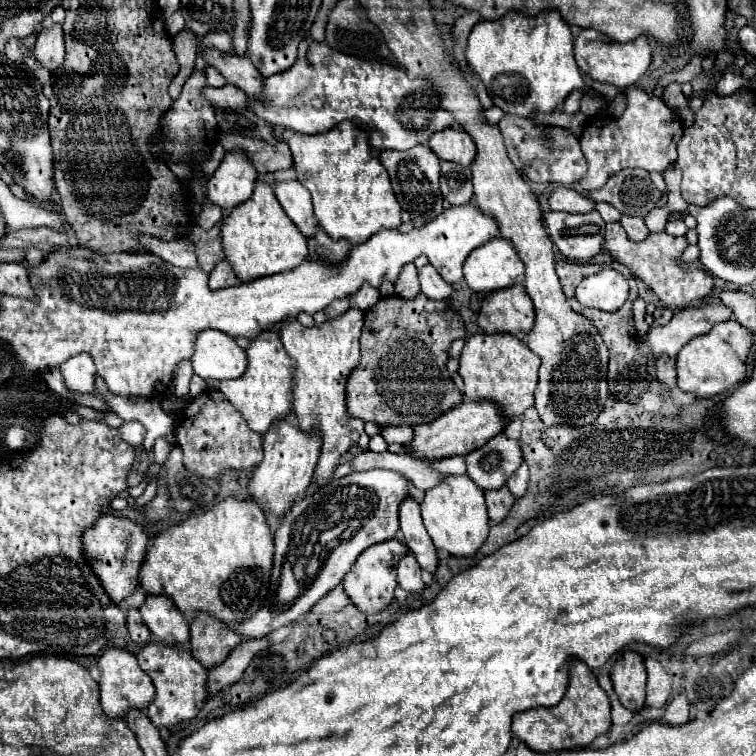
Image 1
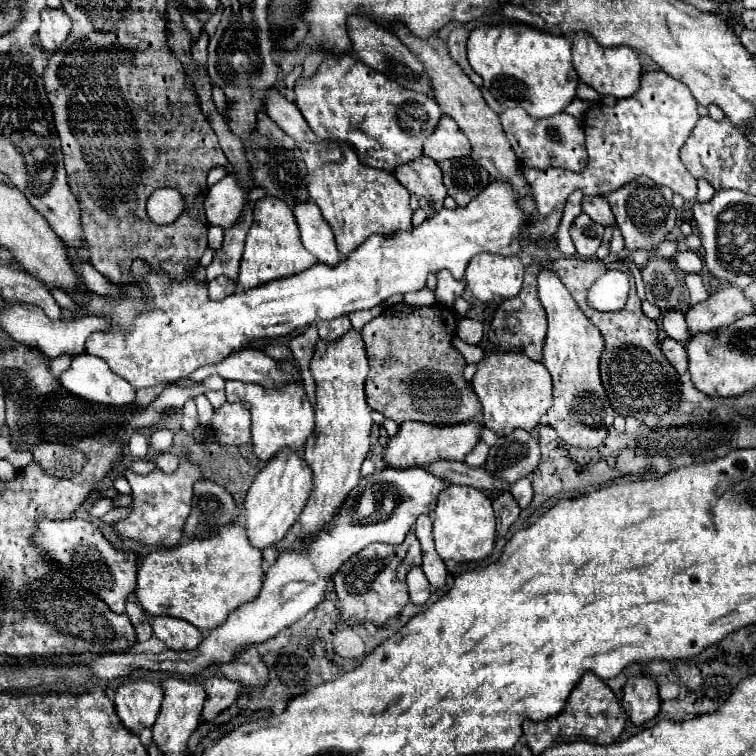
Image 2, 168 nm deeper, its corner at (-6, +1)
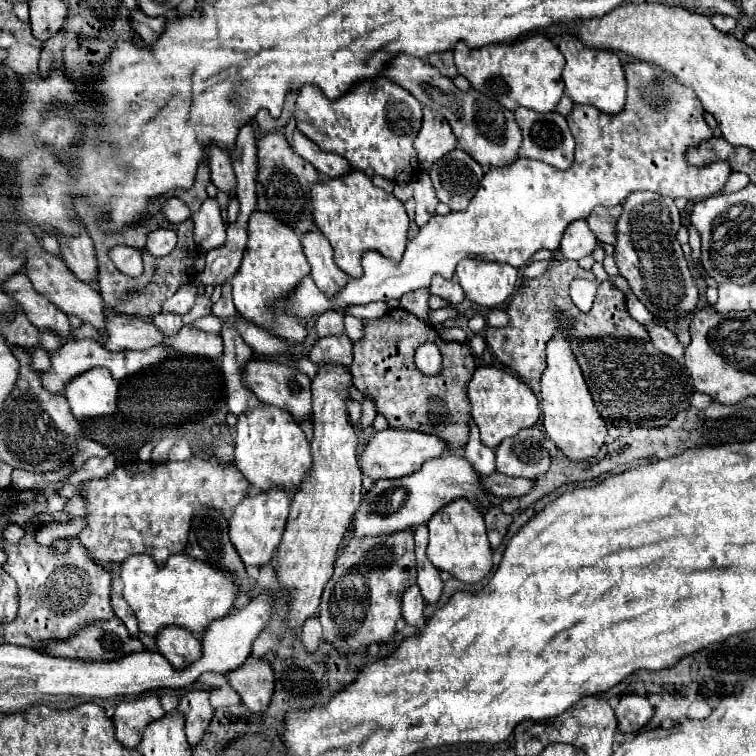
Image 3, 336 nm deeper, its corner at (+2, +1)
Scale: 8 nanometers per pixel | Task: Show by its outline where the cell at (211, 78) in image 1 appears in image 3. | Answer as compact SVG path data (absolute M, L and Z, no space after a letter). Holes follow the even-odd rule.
M210 149L210 179L220 191L228 195L232 195L230 191L236 189L236 177L230 155L222 149Z

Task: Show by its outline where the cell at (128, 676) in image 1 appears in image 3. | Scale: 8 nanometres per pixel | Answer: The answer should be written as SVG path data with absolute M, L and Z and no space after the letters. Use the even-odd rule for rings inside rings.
M154 695L122 701L116 707L116 715L114 715L116 739L124 747L134 749L142 741L144 729L152 721L158 721L162 717L164 717L164 709L162 709L158 697L154 697Z

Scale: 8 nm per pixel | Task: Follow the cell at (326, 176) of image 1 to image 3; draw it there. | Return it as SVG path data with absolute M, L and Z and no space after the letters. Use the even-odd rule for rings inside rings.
M352 171L338 179L328 179L312 185L312 207L318 231L334 249L334 263L350 277L362 275L360 259L366 251L378 251L388 259L400 261L406 249L408 215L394 195L376 187L362 171Z

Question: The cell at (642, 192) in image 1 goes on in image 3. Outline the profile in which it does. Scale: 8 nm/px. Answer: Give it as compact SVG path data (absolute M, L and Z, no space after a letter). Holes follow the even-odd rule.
M644 191L632 193L622 207L624 213L618 221L618 243L614 251L620 277L628 281L632 293L652 315L670 321L686 317L698 305L698 285L676 239L682 221L674 199Z

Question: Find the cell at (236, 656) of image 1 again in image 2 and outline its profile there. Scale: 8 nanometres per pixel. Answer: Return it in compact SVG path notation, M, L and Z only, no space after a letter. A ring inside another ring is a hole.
M210 677L204 681L204 689L206 689L206 703L202 719L210 721L236 701L242 685L240 681L230 681L226 677Z

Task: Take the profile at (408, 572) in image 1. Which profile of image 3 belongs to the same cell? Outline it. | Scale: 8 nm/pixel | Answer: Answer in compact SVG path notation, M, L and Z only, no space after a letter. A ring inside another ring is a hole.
M414 585L412 589L408 589L408 593L404 593L402 597L402 615L406 619L408 625L412 627L424 627L426 619L424 619L424 599L420 597L420 589L418 585Z

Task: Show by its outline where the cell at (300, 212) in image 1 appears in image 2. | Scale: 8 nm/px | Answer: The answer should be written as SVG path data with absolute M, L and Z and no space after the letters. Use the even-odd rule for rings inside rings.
M312 199L296 201L292 205L292 211L294 211L294 217L298 221L304 247L308 251L312 251L320 263L336 265L336 261L340 261L342 255L336 249L334 233L332 233L330 225L324 221L318 205L312 203Z

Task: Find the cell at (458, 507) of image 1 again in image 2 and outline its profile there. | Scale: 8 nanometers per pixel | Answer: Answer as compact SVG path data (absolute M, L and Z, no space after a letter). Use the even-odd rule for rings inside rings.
M448 485L438 497L434 513L434 541L436 551L442 559L454 559L456 563L464 563L480 561L492 553L496 539L496 523L492 501L484 491L474 487Z

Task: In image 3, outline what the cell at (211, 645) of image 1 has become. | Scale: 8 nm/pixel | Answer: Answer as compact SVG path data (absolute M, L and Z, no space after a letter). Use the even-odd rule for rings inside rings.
M248 657L248 661L228 673L232 689L242 697L242 703L252 713L264 713L274 695L274 671L264 659Z

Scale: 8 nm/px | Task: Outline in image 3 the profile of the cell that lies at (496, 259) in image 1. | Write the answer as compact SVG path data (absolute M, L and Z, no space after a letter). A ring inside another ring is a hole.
M464 259L456 267L456 277L472 303L496 309L512 297L518 283L518 269L508 263Z

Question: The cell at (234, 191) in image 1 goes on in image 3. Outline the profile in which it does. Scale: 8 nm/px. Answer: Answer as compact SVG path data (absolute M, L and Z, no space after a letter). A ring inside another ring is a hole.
M206 199L200 211L192 213L194 221L194 241L200 251L212 251L226 241L226 223L220 215L220 205L216 199Z

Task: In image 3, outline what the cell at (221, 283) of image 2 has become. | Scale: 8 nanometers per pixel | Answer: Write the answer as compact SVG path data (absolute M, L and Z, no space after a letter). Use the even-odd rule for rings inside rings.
M200 295L200 297L196 299L194 307L192 307L186 315L182 315L182 321L184 321L184 325L190 325L190 323L194 323L196 319L206 317L206 315L210 315L210 313L212 313L212 301L210 301L210 297L208 297L208 295Z

